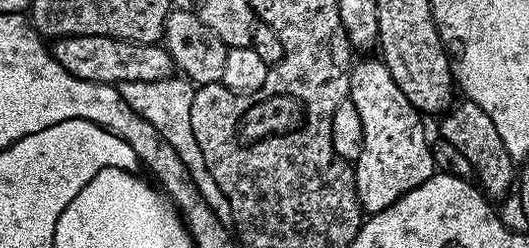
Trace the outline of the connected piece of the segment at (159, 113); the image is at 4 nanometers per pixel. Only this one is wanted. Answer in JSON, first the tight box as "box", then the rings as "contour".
{"box":[119,74,232,225],"contour":[[[174,74],[159,82],[123,82],[119,85],[119,91],[127,106],[131,106],[139,118],[151,122],[151,126],[155,126],[155,130],[159,130],[161,137],[173,147],[175,154],[179,154],[183,166],[189,171],[191,182],[207,206],[211,206],[215,218],[219,218],[223,225],[232,225],[231,202],[227,202],[227,194],[219,190],[219,182],[215,182],[211,170],[207,170],[207,162],[203,162],[203,150],[199,150],[199,142],[195,142],[195,130],[191,130],[191,102],[195,91],[193,81]]]}

